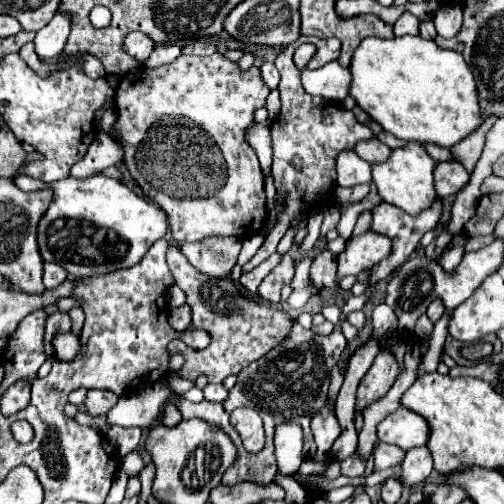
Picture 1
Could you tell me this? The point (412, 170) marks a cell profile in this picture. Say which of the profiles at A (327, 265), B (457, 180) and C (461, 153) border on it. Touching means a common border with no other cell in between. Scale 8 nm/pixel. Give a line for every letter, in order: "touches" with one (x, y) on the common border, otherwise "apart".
A: apart
B: touches (434, 180)
C: apart

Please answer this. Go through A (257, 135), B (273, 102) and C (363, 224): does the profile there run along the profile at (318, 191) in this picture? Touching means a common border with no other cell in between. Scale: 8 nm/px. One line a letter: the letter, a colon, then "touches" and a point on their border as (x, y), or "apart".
A: touches (271, 148)
B: touches (280, 104)
C: apart

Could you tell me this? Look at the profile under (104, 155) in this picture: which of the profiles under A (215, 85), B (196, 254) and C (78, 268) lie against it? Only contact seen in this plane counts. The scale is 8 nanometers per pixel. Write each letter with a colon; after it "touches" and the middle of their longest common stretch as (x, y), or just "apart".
A: touches (117, 143)
B: apart
C: touches (84, 176)

